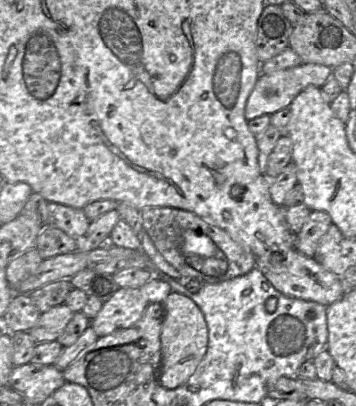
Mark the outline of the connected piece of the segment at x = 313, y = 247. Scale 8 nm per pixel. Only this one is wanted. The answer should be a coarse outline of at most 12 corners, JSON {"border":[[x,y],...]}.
{"border":[[311,211],[295,236],[295,248],[314,257],[333,224],[324,211]]}

